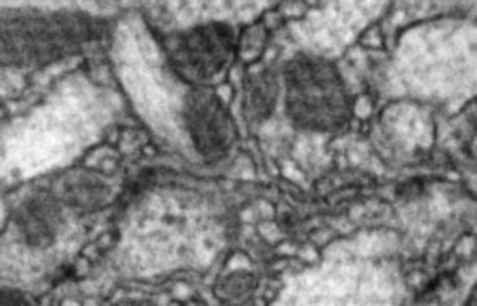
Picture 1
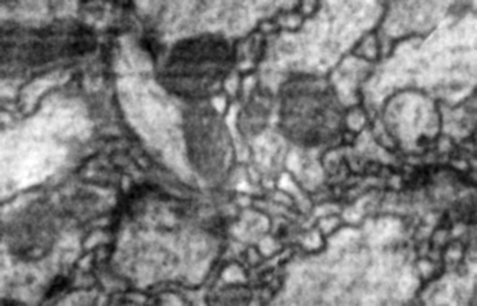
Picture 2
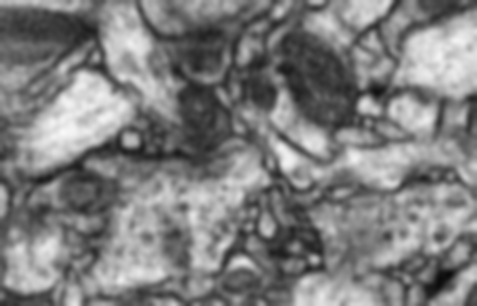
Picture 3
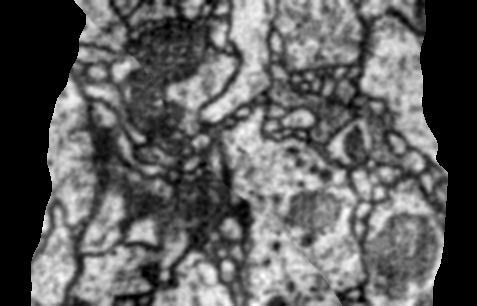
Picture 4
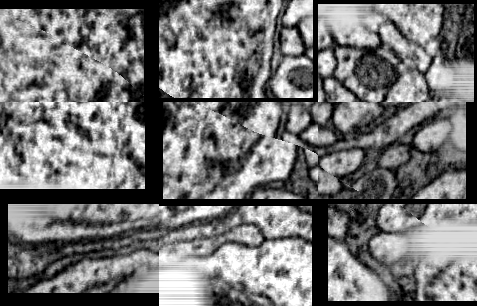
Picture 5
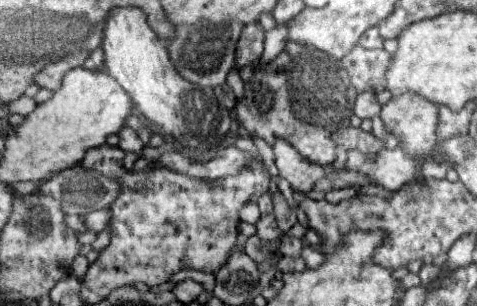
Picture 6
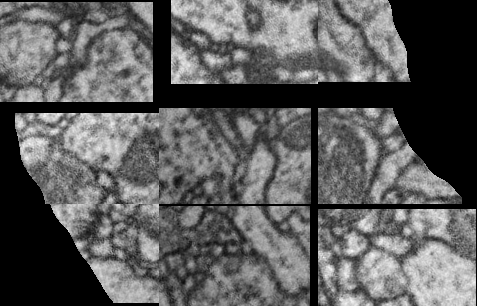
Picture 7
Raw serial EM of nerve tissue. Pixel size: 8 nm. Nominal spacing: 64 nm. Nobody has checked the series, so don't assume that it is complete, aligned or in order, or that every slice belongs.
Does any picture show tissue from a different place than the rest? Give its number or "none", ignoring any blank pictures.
5

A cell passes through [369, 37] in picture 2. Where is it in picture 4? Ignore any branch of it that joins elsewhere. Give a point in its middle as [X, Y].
[126, 4]

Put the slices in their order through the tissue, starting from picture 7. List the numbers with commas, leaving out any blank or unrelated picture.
7, 4, 3, 6, 1, 2

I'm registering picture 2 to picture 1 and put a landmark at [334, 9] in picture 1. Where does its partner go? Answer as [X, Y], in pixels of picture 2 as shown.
[328, 21]

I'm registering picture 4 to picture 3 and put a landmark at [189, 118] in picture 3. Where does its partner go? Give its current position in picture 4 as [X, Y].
[209, 211]

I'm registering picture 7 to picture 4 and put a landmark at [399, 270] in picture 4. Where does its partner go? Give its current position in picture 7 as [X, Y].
[41, 168]

